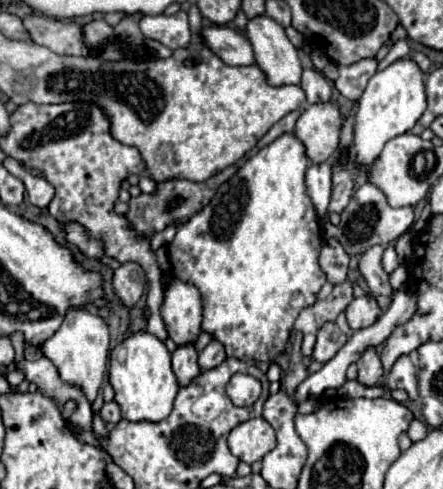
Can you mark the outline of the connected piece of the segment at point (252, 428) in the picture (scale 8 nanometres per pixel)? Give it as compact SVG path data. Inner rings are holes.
M251 418L229 434L229 450L239 460L253 464L275 448L275 430L263 418Z

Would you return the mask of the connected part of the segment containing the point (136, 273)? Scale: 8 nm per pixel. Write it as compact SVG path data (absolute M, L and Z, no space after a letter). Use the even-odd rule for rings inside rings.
M127 262L113 272L113 290L123 306L131 308L141 298L145 288L145 272L139 264Z

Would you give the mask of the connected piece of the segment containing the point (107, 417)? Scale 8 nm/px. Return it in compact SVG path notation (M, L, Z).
M105 402L105 406L101 408L101 418L105 420L105 422L119 422L121 420L121 408L119 408L119 404L115 404L115 402Z

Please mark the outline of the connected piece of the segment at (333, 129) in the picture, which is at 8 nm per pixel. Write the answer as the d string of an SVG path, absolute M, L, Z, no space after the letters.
M309 104L295 122L295 138L305 146L305 154L313 164L331 158L339 146L343 116L335 104Z

